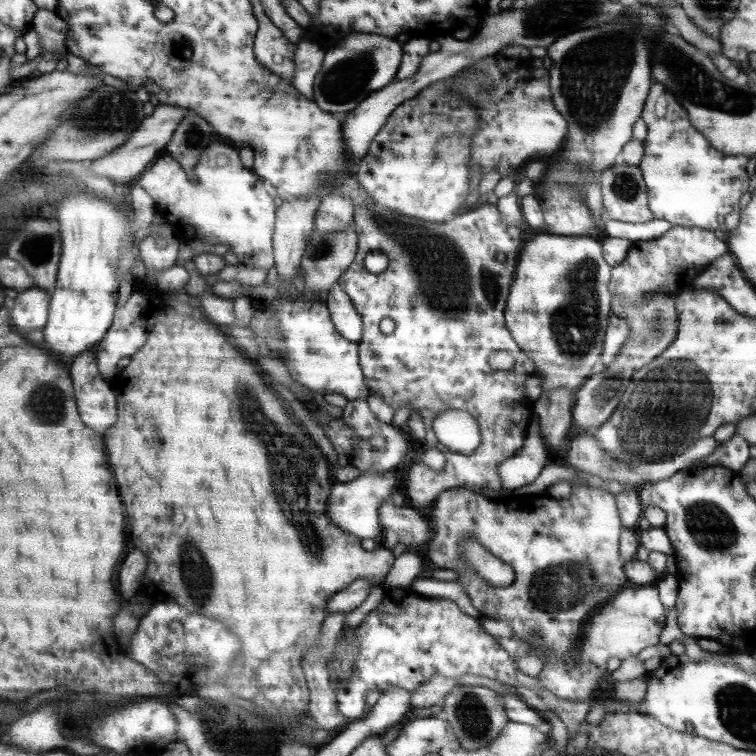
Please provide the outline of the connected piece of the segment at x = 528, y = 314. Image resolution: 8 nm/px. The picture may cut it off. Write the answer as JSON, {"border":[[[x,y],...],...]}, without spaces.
{"border":[[[533,232],[526,242],[526,246],[522,248],[521,259],[518,260],[517,279],[514,280],[513,286],[510,288],[509,301],[506,304],[506,324],[512,333],[514,340],[518,340],[518,345],[533,359],[537,366],[536,375],[542,378],[542,393],[552,392],[556,388],[566,388],[570,392],[576,392],[590,376],[592,376],[592,368],[594,364],[600,360],[600,354],[604,350],[604,334],[606,328],[610,324],[609,313],[612,309],[613,294],[610,293],[609,286],[610,272],[612,267],[605,261],[603,244],[594,237],[585,236],[558,236],[546,232]]]}

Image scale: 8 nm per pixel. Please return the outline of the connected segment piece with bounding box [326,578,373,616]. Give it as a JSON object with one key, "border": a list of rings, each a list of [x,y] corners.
{"border":[[[356,579],[344,590],[330,596],[330,599],[326,600],[326,611],[328,611],[326,616],[336,613],[346,614],[358,608],[368,598],[372,585],[372,581],[368,581],[368,579]]]}

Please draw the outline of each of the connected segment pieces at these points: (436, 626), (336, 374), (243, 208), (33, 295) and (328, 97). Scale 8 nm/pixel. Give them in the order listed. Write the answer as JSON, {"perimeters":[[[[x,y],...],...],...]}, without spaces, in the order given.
{"perimeters":[[[[391,585],[390,588],[383,586],[385,590],[384,597],[377,608],[370,611],[361,624],[355,628],[355,642],[358,643],[357,664],[354,667],[352,676],[344,676],[338,680],[338,710],[349,722],[362,719],[366,706],[366,695],[374,689],[378,689],[382,694],[386,689],[392,687],[402,687],[410,692],[418,690],[422,683],[428,679],[434,678],[434,675],[440,674],[446,678],[460,678],[463,674],[479,674],[498,680],[502,684],[516,686],[520,683],[532,689],[547,704],[566,725],[568,736],[574,737],[578,725],[584,721],[586,714],[590,710],[589,701],[566,701],[558,698],[549,690],[545,690],[539,678],[534,678],[520,672],[514,662],[514,659],[508,655],[508,652],[494,640],[490,634],[486,633],[480,624],[481,619],[470,616],[466,613],[456,601],[436,599],[422,596],[420,593],[414,593],[409,587],[402,588],[401,585]]],[[[301,289],[296,301],[292,294],[279,294],[272,304],[263,305],[257,303],[256,309],[267,310],[264,306],[272,306],[272,310],[274,310],[278,322],[280,322],[278,328],[280,328],[280,332],[282,332],[282,336],[284,336],[283,340],[286,341],[288,350],[286,360],[284,360],[284,358],[282,358],[282,360],[284,364],[286,364],[286,368],[288,368],[292,380],[300,382],[300,384],[312,390],[316,390],[316,392],[322,395],[339,392],[348,398],[348,400],[368,399],[369,387],[365,383],[365,373],[361,367],[360,344],[346,340],[345,337],[337,331],[336,325],[330,316],[329,307],[322,302],[318,296],[312,294],[308,295]]],[[[214,142],[212,152],[210,148],[204,150],[192,174],[164,154],[145,170],[138,184],[153,198],[157,212],[180,241],[228,244],[239,264],[252,269],[264,268],[268,272],[274,266],[272,232],[277,222],[276,204],[264,190],[262,180],[242,166],[236,150]]],[[[32,288],[14,292],[12,313],[13,322],[18,324],[16,330],[28,334],[32,330],[44,330],[50,322],[53,296],[46,289]]],[[[350,33],[342,44],[327,51],[313,85],[313,100],[326,112],[343,117],[358,108],[370,94],[395,81],[402,56],[402,45],[396,39]]]]}

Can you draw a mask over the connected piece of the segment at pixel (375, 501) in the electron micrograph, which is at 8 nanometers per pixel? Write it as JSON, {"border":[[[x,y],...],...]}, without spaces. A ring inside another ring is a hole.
{"border":[[[396,470],[383,473],[366,472],[346,483],[336,482],[333,486],[333,494],[329,497],[329,517],[334,525],[340,529],[354,534],[358,539],[372,539],[380,534],[380,509],[381,505],[390,499],[394,490],[400,488],[402,474]]]}

